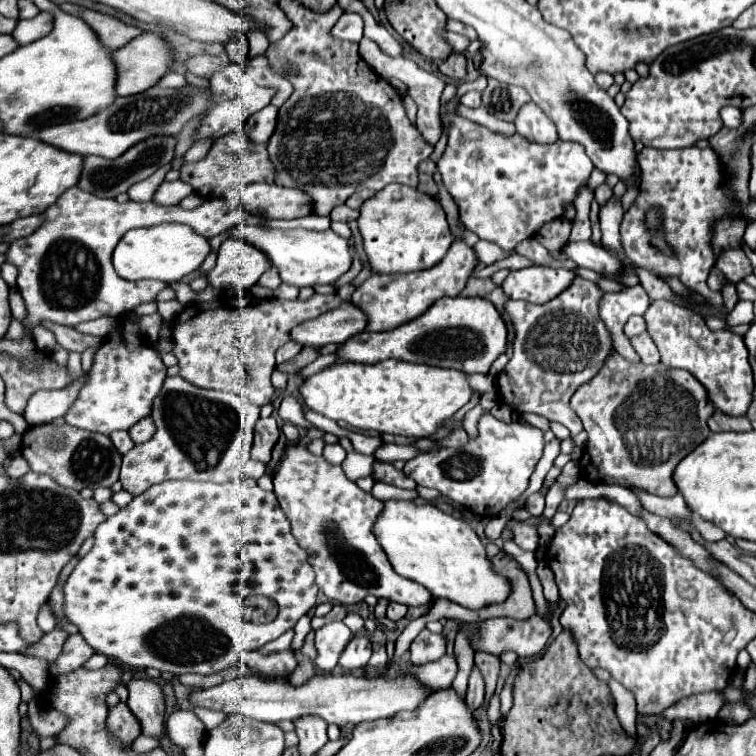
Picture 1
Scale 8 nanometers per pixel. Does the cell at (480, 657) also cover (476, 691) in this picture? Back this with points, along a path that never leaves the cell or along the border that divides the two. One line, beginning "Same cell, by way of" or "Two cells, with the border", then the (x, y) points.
Two cells, with the border (475, 665), (479, 667), (479, 670), (482, 672), (484, 681), (486, 682), (486, 696), (485, 700), (483, 701), (482, 710)

